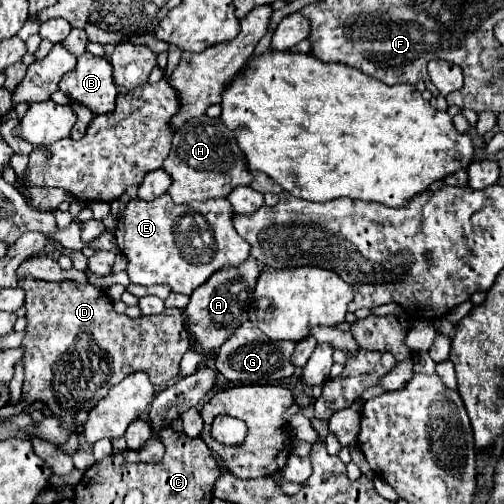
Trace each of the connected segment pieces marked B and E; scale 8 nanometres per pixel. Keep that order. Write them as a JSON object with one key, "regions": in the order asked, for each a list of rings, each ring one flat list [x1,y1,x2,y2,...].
{"regions":[[[90,53,78,57,76,69,60,81,60,91,96,115,112,113,116,107,118,89,112,79,112,65,104,57]],[[168,193,156,201,132,199,118,217,116,243,126,255,126,273,136,285,168,285,174,293,190,295,214,271,224,265,240,265,250,255,250,245,238,237,234,225,234,211,228,199,190,201,176,205]]]}

